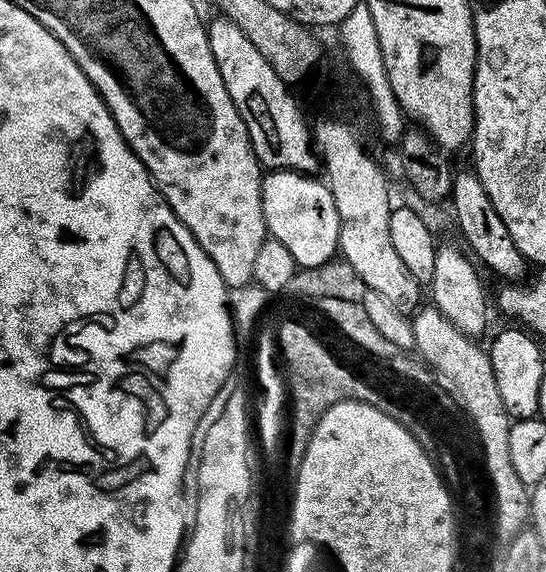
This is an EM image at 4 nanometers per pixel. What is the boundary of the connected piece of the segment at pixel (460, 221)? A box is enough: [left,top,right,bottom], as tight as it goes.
[451,170,530,281]

